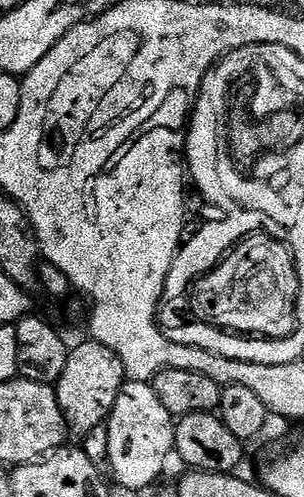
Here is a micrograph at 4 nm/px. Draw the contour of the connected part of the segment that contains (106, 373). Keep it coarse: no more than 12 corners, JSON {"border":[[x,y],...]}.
{"border":[[85,339],[55,383],[69,438],[105,424],[122,359]]}

